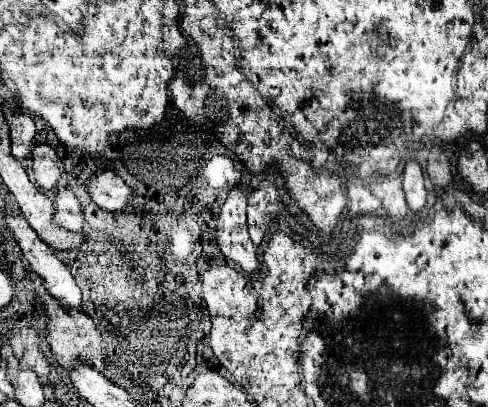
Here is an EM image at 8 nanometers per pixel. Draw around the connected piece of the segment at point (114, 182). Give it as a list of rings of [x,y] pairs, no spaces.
[[[101,171],[87,187],[93,203],[105,211],[121,211],[129,203],[129,187],[113,171]]]

